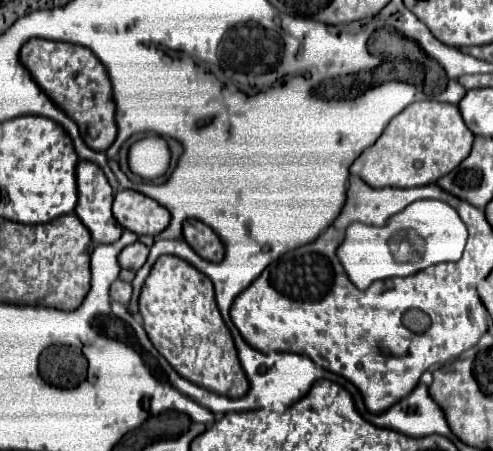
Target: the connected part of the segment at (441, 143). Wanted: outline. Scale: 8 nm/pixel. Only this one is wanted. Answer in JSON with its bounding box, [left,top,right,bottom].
[350,100,474,188]

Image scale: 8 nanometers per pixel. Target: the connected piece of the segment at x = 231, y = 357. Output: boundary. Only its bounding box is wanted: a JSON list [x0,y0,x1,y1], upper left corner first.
[140,256,248,398]

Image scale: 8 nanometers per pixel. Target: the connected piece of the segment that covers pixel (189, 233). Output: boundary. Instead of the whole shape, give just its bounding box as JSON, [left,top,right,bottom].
[184,220,224,262]

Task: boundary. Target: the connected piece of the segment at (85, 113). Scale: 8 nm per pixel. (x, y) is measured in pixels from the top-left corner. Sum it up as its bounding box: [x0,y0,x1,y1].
[20,38,118,152]

